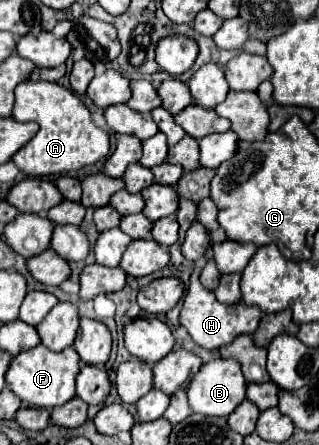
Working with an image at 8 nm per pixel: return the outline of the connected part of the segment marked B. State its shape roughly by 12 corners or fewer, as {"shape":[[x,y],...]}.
{"shape":[[214,359],[188,387],[194,413],[228,417],[246,397],[240,363]]}

